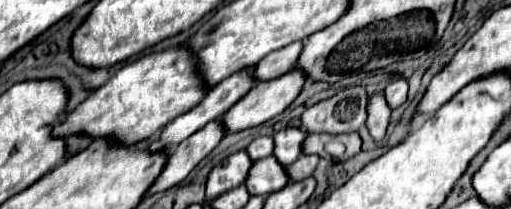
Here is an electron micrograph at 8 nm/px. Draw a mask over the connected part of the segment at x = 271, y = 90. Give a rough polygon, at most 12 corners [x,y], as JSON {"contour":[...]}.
{"contour":[[306,76],[258,82],[224,116],[226,134],[282,114]]}

